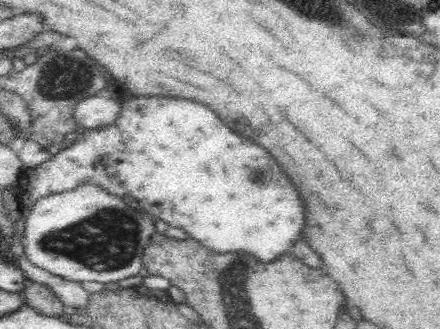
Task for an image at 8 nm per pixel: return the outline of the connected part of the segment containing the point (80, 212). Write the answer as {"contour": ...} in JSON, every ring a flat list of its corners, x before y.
{"contour":[[85,179,68,189,60,192,48,193,36,199,26,219,26,234,23,240,24,255,36,266,44,270,63,276,66,280,78,283,98,282,116,283,119,280,139,274,144,264,144,252,152,246,159,230,156,219,149,212,138,212,136,208,128,206,122,195,112,192,99,181]]}

